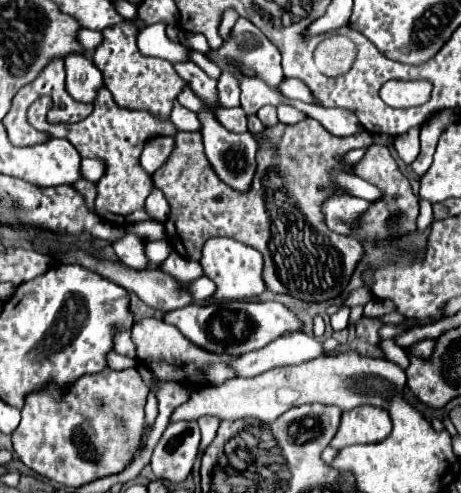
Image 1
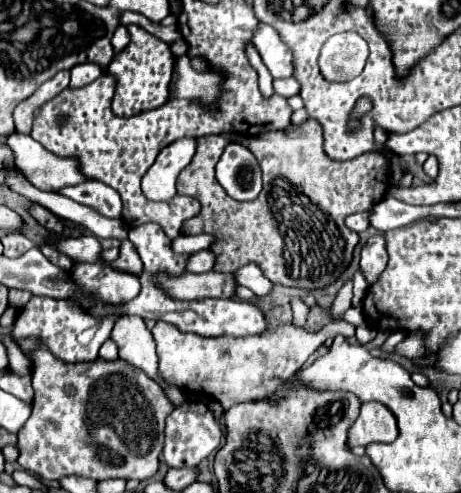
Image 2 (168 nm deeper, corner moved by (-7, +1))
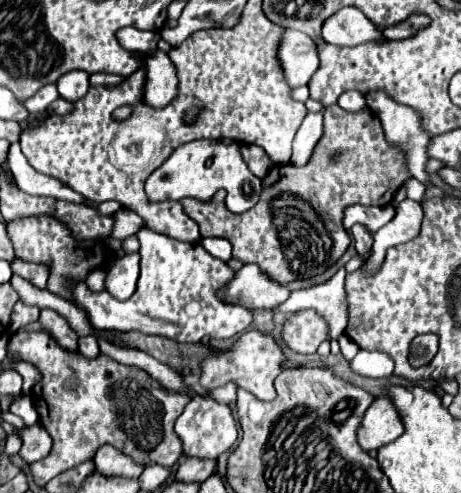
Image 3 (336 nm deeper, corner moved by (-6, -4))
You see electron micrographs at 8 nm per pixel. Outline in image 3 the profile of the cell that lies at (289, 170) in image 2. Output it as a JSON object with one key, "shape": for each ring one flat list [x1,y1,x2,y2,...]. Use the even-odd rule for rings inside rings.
{"shape":[[337,104,329,106,325,110,323,120,323,136,319,138,309,162,305,166,295,164,277,164,273,166,267,176,263,178,263,192,259,202,243,212,241,216,235,216,233,212,227,212,227,206,223,204,223,192,217,192,211,200,199,202,195,198,183,198,181,204,185,212,199,224,201,236,219,236,227,238,233,246,233,258,237,258,243,264,257,264,261,272,267,272,271,280,279,280,281,284,289,284,293,280,309,280,327,268,331,268,349,248,351,238,347,230,343,228,343,208,361,204,363,206,386,206,393,202,395,192,403,186,403,180,407,180,411,174,405,166,403,154,387,144,383,138,381,122,371,110,365,112,347,112,339,108],[331,154,339,154,337,160,331,160]]}

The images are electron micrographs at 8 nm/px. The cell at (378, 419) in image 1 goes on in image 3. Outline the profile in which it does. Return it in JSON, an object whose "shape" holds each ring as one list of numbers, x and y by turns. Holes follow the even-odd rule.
{"shape":[[375,398,357,430,357,442,365,452,369,452,397,440,401,434,403,422,393,402,389,398]]}

